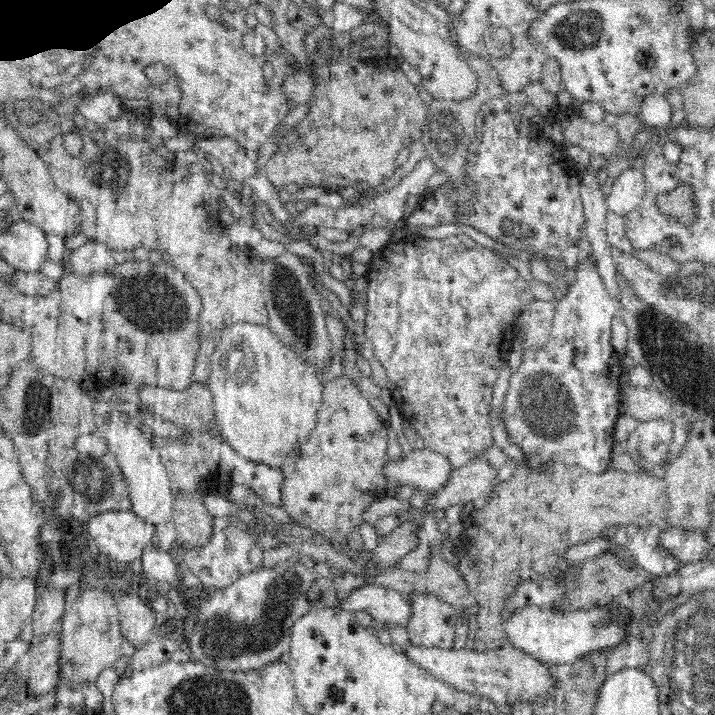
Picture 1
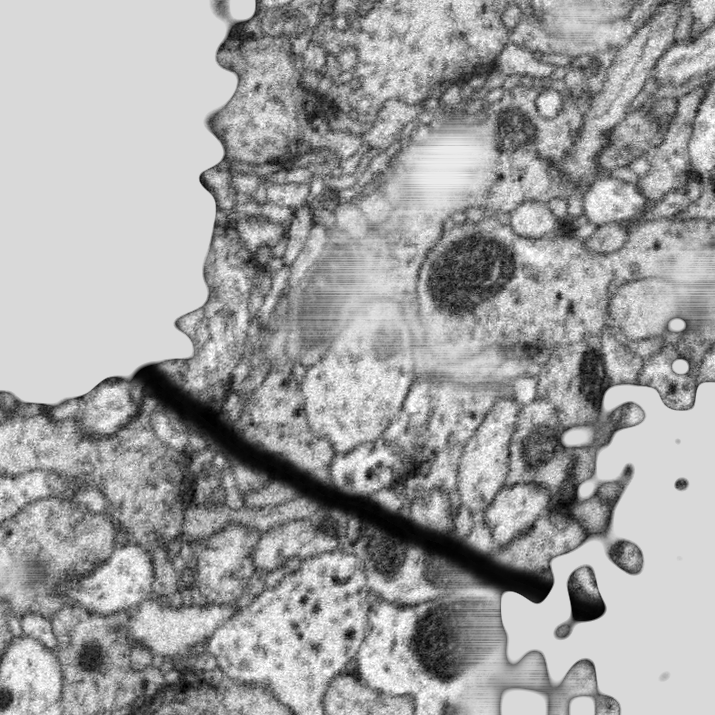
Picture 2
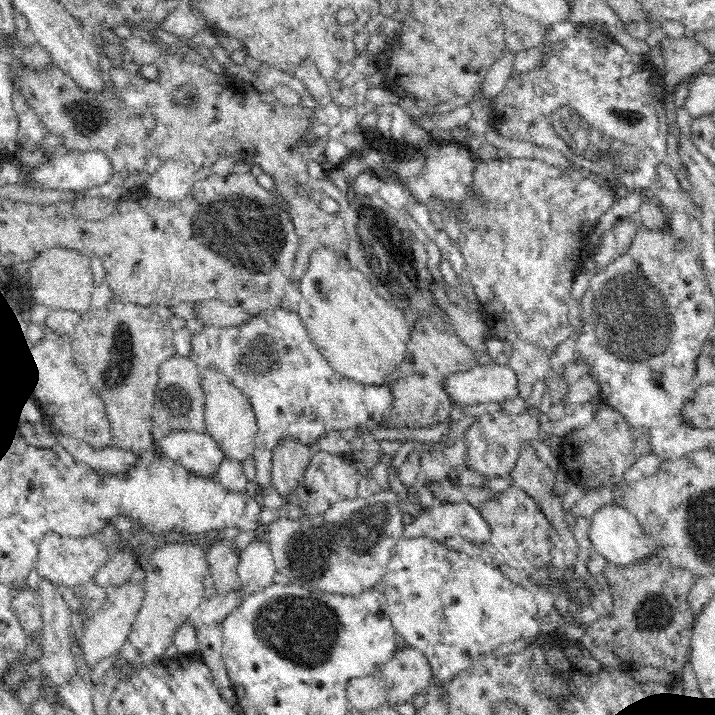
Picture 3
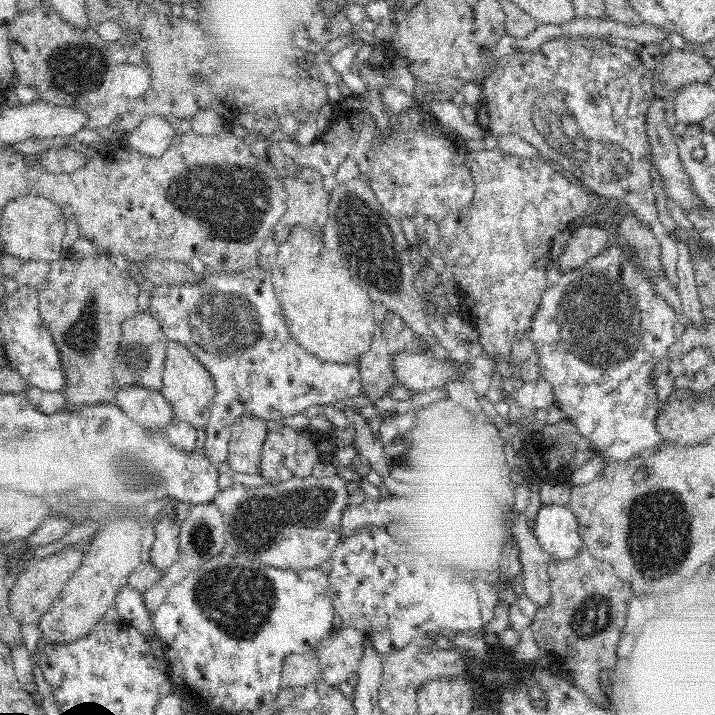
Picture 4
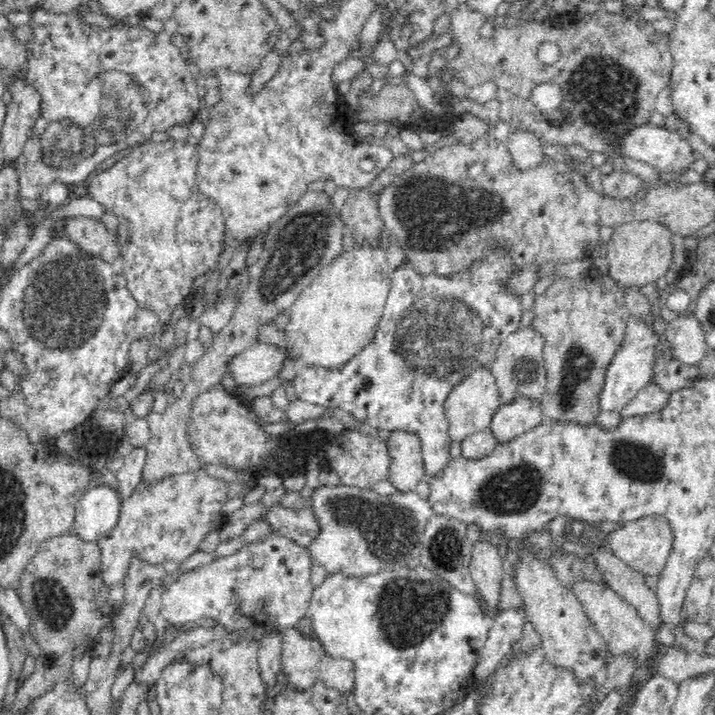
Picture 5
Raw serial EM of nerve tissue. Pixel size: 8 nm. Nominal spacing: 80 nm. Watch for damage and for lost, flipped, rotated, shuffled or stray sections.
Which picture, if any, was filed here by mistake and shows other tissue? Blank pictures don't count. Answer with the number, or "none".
none

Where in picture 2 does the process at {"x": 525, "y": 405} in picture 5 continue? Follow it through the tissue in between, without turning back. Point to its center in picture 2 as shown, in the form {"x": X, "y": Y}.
{"x": 512, "y": 511}

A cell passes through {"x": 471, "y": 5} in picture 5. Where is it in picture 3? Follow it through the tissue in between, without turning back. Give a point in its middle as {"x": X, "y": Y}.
{"x": 185, "y": 23}

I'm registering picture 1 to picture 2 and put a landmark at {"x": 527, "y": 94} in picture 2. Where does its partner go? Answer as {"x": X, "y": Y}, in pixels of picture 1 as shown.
{"x": 95, "y": 136}

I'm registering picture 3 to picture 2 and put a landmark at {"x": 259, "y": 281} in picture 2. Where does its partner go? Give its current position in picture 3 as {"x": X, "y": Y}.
{"x": 446, "y": 217}

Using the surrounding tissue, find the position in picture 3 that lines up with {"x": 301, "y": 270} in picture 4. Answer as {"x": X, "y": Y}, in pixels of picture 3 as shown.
{"x": 330, "y": 296}

